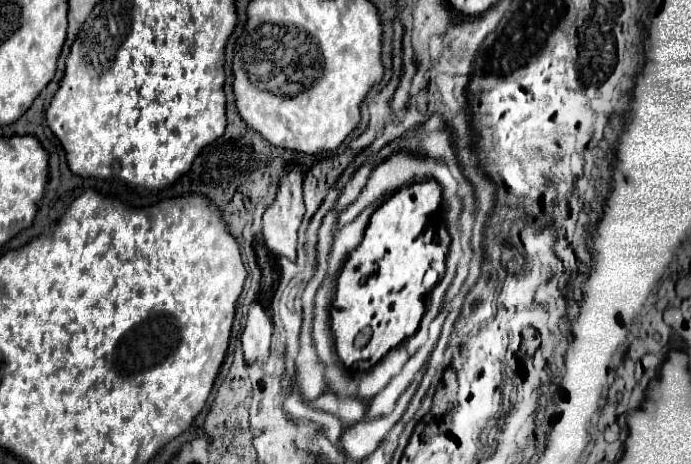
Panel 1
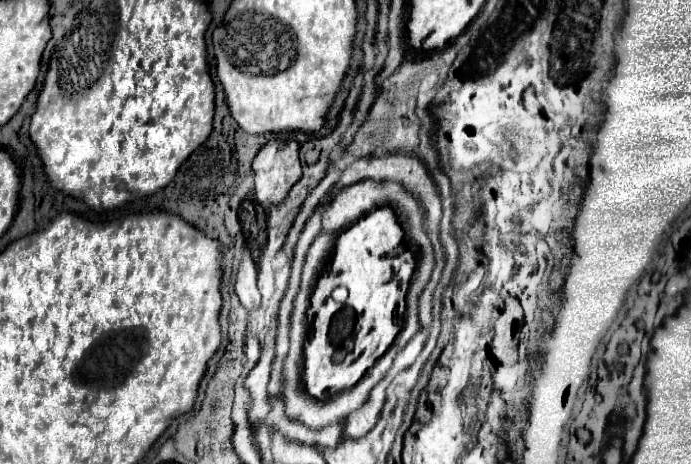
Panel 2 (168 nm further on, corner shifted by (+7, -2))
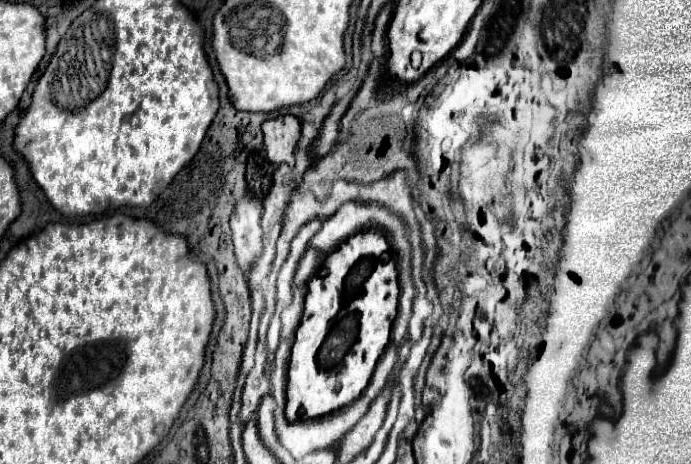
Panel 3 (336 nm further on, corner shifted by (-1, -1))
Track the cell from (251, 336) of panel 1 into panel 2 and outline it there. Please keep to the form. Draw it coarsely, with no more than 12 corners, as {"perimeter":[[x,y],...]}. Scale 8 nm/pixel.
{"perimeter":[[248,250],[236,276],[236,294],[248,312],[260,308],[256,264]]}

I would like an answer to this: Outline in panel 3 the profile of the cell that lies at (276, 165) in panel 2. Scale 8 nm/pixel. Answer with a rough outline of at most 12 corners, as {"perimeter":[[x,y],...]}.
{"perimeter":[[276,115],[262,123],[268,159],[294,163],[300,119]]}

